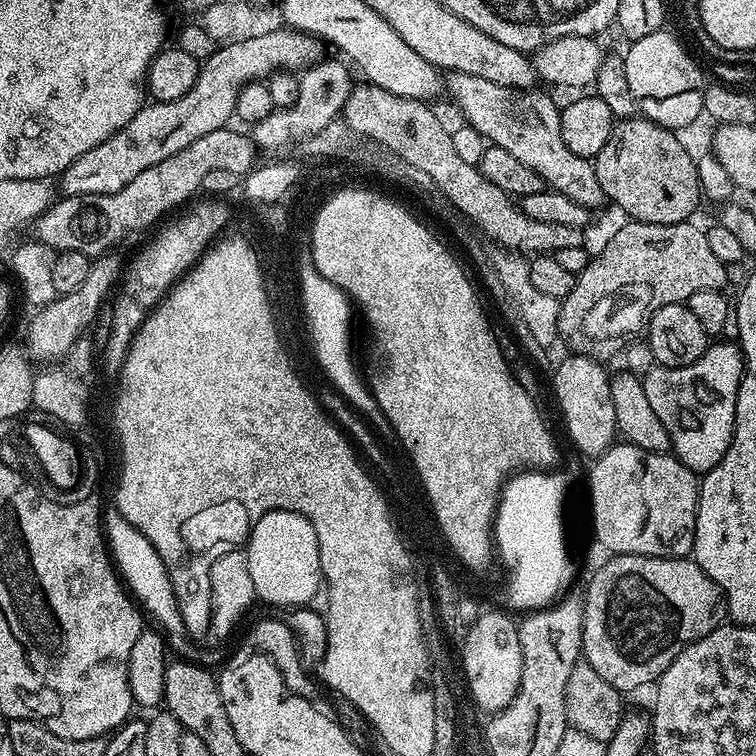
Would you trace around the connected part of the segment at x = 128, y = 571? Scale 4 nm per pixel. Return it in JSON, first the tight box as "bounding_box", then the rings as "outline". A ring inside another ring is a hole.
{"bounding_box":[102,506,224,666],"outline":[[[108,506],[102,512],[102,527],[106,537],[106,547],[114,561],[114,567],[127,591],[134,597],[135,603],[139,605],[145,613],[148,612],[156,619],[155,627],[161,633],[166,634],[167,643],[181,657],[187,658],[193,664],[203,664],[213,666],[212,664],[223,665],[224,656],[220,652],[203,652],[196,648],[197,641],[189,636],[184,630],[182,614],[178,610],[176,595],[172,589],[172,583],[168,577],[166,566],[162,558],[158,558],[158,550],[150,546],[150,538],[146,538],[130,522],[126,522],[124,515],[115,508]],[[148,611],[148,612],[147,612]]]}

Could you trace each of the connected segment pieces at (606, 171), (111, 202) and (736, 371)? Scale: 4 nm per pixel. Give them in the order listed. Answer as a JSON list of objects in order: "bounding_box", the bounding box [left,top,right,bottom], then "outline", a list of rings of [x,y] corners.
[{"bounding_box":[594,118,702,224],"outline":[[[620,118],[613,123],[610,138],[606,138],[606,146],[602,146],[602,150],[594,157],[594,163],[605,197],[609,201],[613,200],[628,215],[625,217],[647,224],[682,224],[695,217],[692,215],[696,207],[702,204],[696,160],[676,136],[679,135],[673,129],[663,128],[653,120]]]},{"bounding_box":[34,126,254,258],"outline":[[[232,126],[210,130],[210,134],[198,138],[198,142],[190,142],[186,150],[178,150],[178,154],[170,154],[170,158],[162,158],[158,166],[142,170],[134,182],[122,186],[122,190],[114,194],[86,194],[57,199],[36,219],[34,240],[56,252],[77,252],[90,258],[111,253],[115,249],[112,247],[123,236],[140,232],[155,220],[163,221],[168,216],[167,212],[179,204],[187,205],[200,192],[202,178],[210,174],[210,170],[230,170],[237,178],[246,177],[254,168],[252,152],[254,145],[251,135],[244,133],[243,136],[235,132]]]},{"bounding_box":[642,342,744,474],"outline":[[[736,342],[713,343],[698,362],[685,368],[655,366],[642,376],[646,402],[658,414],[658,422],[666,426],[671,451],[692,472],[703,474],[722,462],[734,434],[736,399],[743,376],[744,354]]]}]

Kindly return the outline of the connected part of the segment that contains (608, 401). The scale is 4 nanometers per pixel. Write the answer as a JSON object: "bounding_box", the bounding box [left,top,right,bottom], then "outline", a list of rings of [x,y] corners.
{"bounding_box":[552,354,617,458],"outline":[[[568,354],[568,357],[556,368],[556,377],[552,380],[552,388],[556,391],[556,400],[560,403],[560,412],[564,415],[564,428],[570,439],[576,443],[580,452],[585,452],[588,458],[595,458],[612,447],[617,439],[616,415],[614,414],[614,398],[610,398],[610,372],[607,372],[601,361],[593,360],[591,356]]]}

